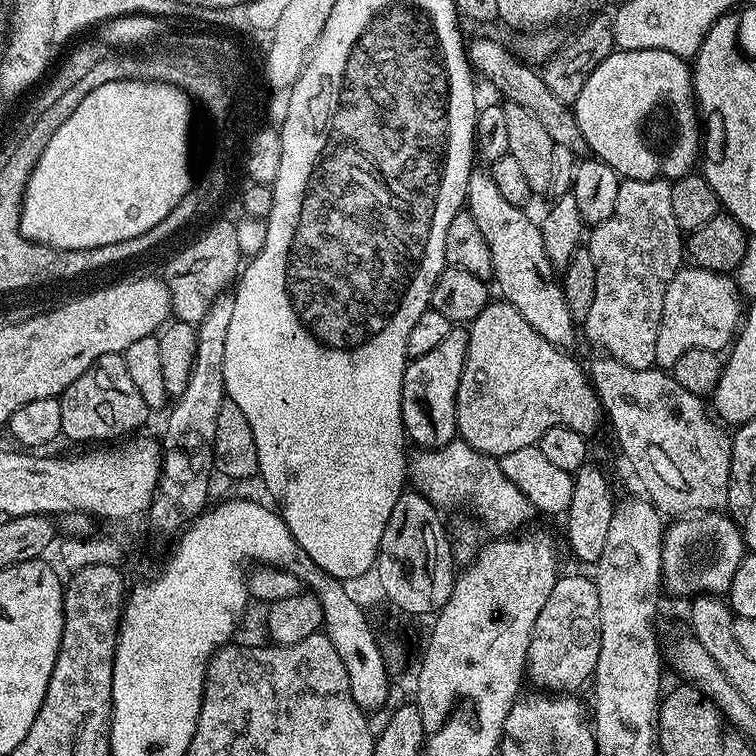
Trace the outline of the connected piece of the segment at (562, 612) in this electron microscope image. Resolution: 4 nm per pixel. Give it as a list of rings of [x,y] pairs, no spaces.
[[[564,576],[557,579],[546,606],[534,618],[534,630],[528,647],[527,679],[545,684],[556,694],[572,694],[591,681],[598,666],[598,650],[602,646],[600,611],[596,581],[588,576]]]

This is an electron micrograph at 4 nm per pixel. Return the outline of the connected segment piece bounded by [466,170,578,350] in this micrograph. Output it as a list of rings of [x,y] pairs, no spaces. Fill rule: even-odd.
[[[473,170],[470,174],[466,210],[474,218],[474,222],[478,222],[478,227],[482,229],[482,235],[486,238],[486,246],[490,246],[492,275],[494,284],[500,287],[500,292],[504,295],[501,297],[512,304],[514,310],[518,310],[518,314],[522,314],[522,318],[526,318],[526,322],[530,322],[530,326],[534,326],[534,330],[538,330],[538,334],[546,338],[546,342],[550,342],[556,348],[571,349],[571,344],[576,340],[576,332],[578,336],[578,324],[570,318],[570,310],[564,301],[564,290],[558,279],[557,269],[553,268],[546,254],[546,246],[542,246],[539,223],[535,219],[531,220],[524,208],[514,206],[506,202],[506,198],[502,198],[502,193],[498,186],[494,186],[494,178],[488,170]]]

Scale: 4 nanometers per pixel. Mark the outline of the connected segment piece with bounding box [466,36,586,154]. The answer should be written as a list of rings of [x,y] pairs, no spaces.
[[[476,36],[473,40],[471,37],[466,47],[468,62],[477,77],[485,76],[507,101],[524,106],[530,114],[534,114],[534,117],[542,122],[543,129],[550,134],[554,144],[571,148],[576,154],[580,154],[582,150],[585,151],[584,135],[578,126],[578,118],[573,105],[562,102],[562,98],[557,98],[551,93],[543,75],[537,69],[535,72],[534,69],[523,64],[506,45],[499,44],[498,41],[491,40],[488,36]]]

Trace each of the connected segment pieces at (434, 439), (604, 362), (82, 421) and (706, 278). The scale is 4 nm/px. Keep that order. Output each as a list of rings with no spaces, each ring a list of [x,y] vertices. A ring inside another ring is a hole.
[[[454,326],[445,340],[427,354],[409,359],[404,377],[402,378],[402,422],[407,439],[412,440],[420,450],[431,450],[446,446],[457,439],[456,430],[456,399],[458,398],[458,382],[462,382],[462,366],[466,366],[466,350],[468,349],[468,329]]]
[[[596,354],[592,365],[587,365],[586,371],[592,381],[592,389],[600,399],[603,415],[612,419],[616,440],[620,443],[633,474],[640,479],[641,486],[648,491],[645,492],[647,499],[651,500],[661,514],[668,518],[680,518],[685,514],[707,514],[727,505],[732,438],[713,419],[701,397],[678,386],[676,379],[659,367],[634,369],[612,356]]]
[[[115,352],[114,354],[106,354],[102,358],[98,358],[91,366],[85,370],[78,378],[74,378],[74,382],[70,382],[70,386],[65,390],[63,396],[59,397],[60,409],[62,410],[62,426],[60,431],[63,439],[68,440],[108,440],[104,442],[112,442],[115,436],[124,436],[127,432],[132,432],[135,428],[140,428],[147,422],[150,416],[150,410],[146,406],[146,401],[143,400],[142,394],[138,394],[138,390],[134,387],[134,381],[130,378],[130,373],[126,370],[126,362],[124,361],[121,353]]]
[[[681,266],[666,286],[666,298],[662,298],[662,322],[658,326],[655,343],[655,363],[661,369],[670,370],[678,358],[686,354],[686,350],[701,348],[723,353],[731,345],[742,323],[740,296],[741,289],[736,287],[731,275],[695,266]]]

